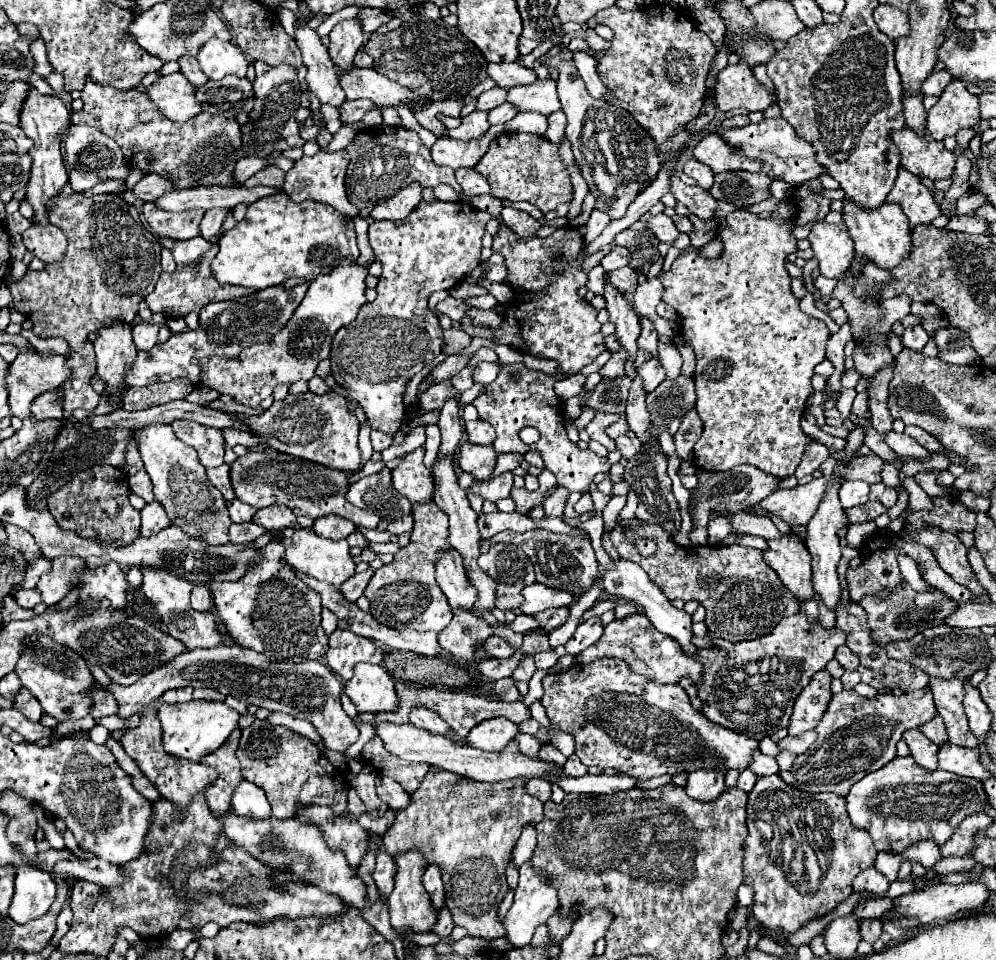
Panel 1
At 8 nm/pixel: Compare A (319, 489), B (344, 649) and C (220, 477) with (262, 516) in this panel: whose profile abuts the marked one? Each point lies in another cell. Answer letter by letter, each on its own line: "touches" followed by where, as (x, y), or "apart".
A: touches (283, 505)
B: apart
C: apart

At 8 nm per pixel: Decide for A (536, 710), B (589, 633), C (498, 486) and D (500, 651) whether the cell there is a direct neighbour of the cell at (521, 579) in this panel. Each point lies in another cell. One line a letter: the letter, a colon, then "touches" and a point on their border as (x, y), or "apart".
A: apart
B: apart
C: apart
D: apart

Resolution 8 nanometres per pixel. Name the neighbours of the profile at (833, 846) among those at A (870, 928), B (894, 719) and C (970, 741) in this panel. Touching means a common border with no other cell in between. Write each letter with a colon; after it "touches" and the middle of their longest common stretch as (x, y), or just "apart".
A: apart
B: touches (808, 791)
C: apart

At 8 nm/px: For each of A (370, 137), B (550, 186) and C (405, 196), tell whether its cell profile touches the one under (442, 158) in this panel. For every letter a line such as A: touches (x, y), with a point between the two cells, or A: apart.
A: touches (440, 165)
B: touches (488, 148)
C: apart

